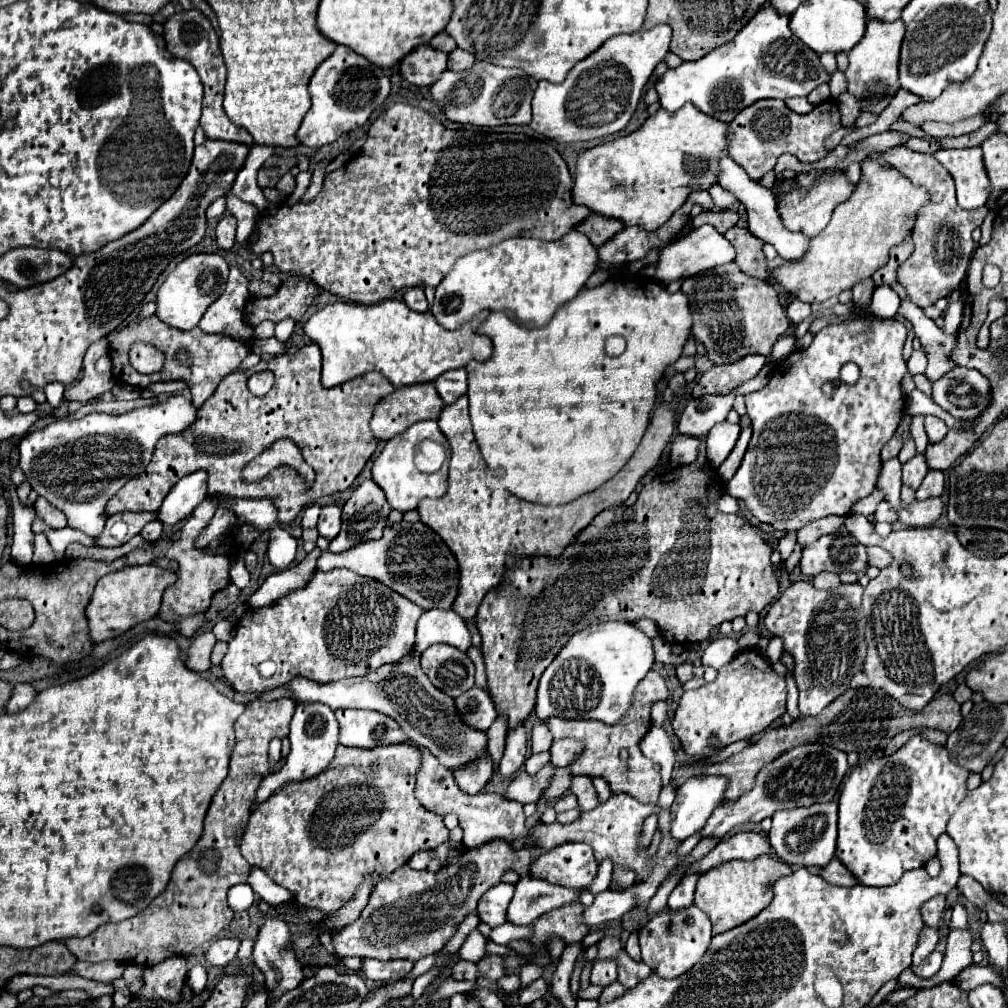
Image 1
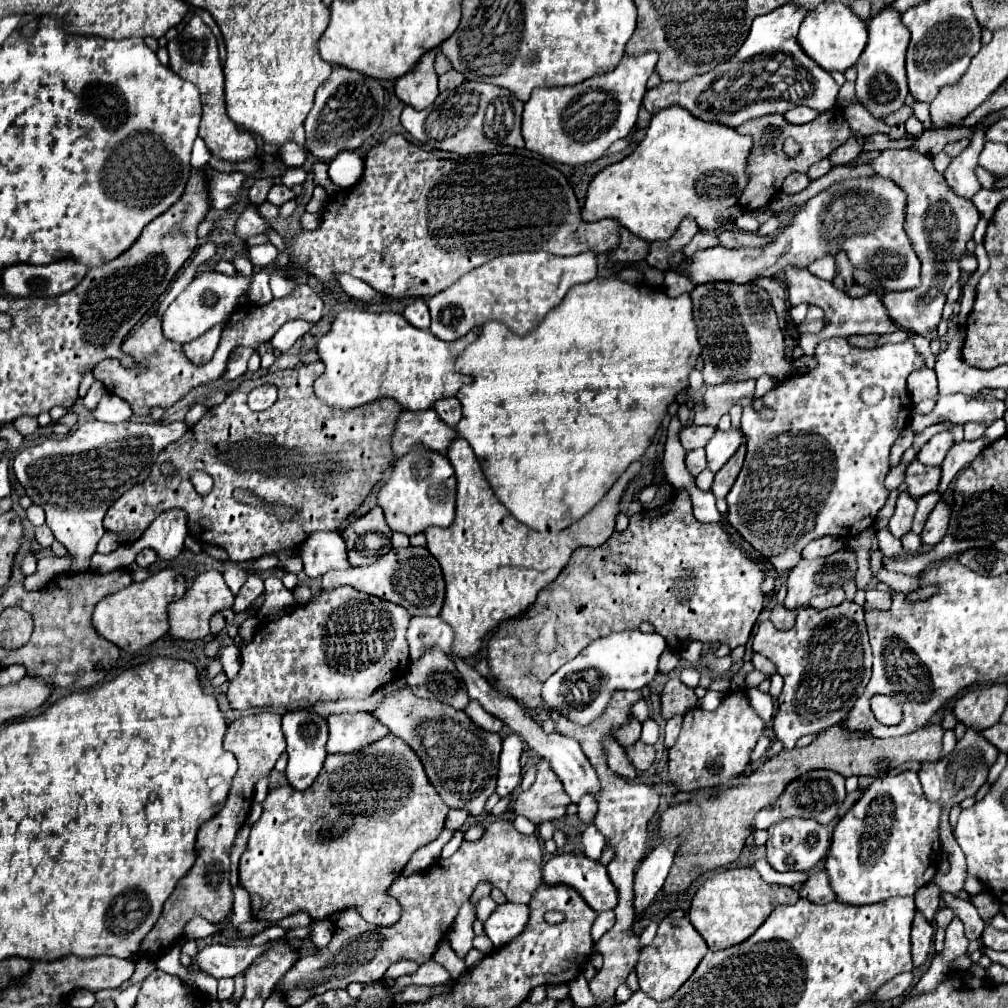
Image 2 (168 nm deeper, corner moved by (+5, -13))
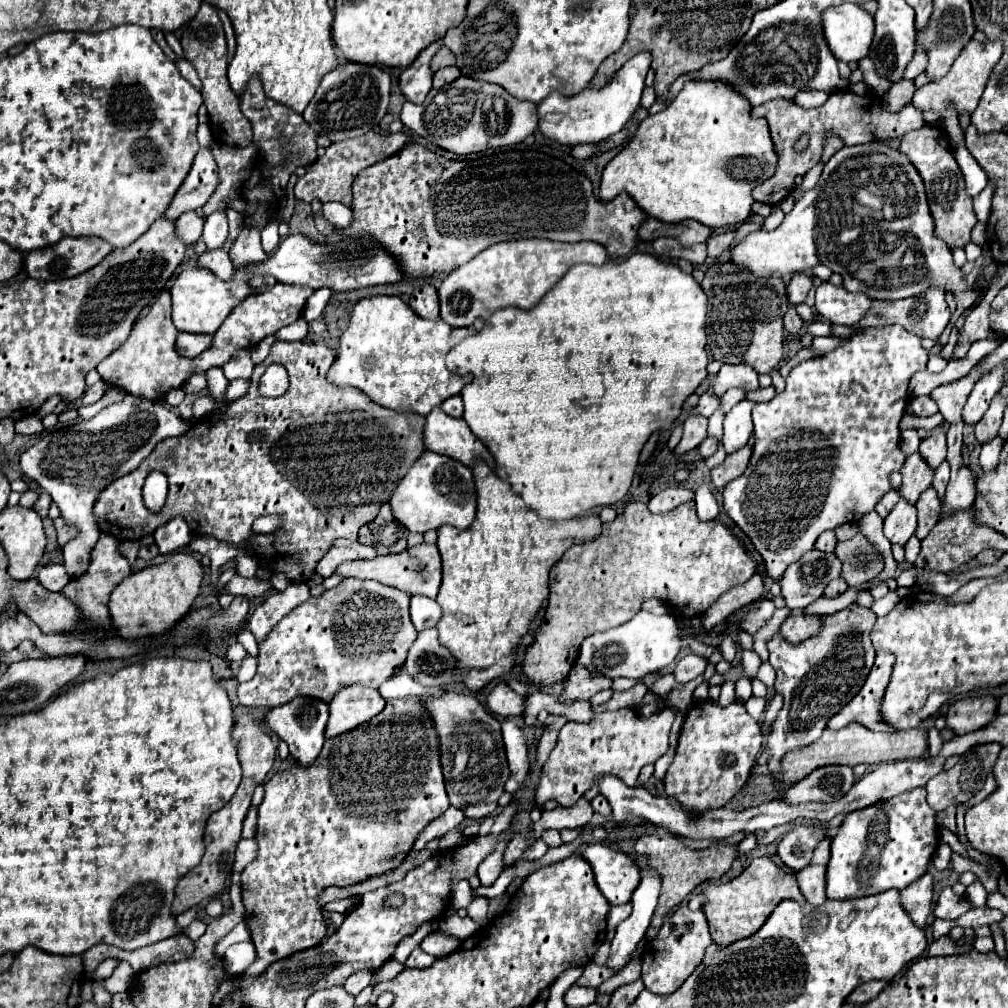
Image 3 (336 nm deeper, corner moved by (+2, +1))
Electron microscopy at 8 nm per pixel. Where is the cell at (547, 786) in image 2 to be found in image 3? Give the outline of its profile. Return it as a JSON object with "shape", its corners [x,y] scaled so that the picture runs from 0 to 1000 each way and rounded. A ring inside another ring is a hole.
{"shape":[[[616,702],[612,706],[596,706],[584,718],[563,716],[555,724],[553,738],[537,764],[529,792],[531,800],[539,802],[545,794],[553,794],[555,800],[568,800],[590,778],[590,770],[594,768],[610,768],[620,778],[630,780],[634,764],[662,746],[668,712],[668,702],[658,702],[644,712],[636,712],[628,702]]]}

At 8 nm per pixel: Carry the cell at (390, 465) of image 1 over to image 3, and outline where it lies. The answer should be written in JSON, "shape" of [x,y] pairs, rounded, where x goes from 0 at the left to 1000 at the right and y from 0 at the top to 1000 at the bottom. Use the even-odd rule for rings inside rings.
{"shape":[[[422,446],[396,476],[386,500],[392,516],[408,528],[420,530],[424,526],[434,526],[439,520],[463,524],[471,514],[471,480],[467,464],[445,452]]]}

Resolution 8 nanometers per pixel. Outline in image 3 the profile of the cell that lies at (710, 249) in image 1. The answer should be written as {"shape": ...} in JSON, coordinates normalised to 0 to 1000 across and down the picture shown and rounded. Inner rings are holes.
{"shape":[[[860,141],[860,143],[850,143],[850,145],[836,145],[830,153],[824,155],[824,159],[818,163],[818,169],[811,181],[811,185],[807,188],[801,188],[787,204],[787,208],[783,212],[779,212],[779,218],[773,226],[769,228],[751,228],[751,230],[745,230],[741,232],[739,236],[735,236],[733,240],[729,240],[725,246],[723,246],[723,260],[727,262],[733,262],[737,266],[741,266],[745,272],[749,274],[781,274],[781,272],[789,272],[789,270],[797,270],[797,268],[803,268],[807,266],[809,262],[820,262],[826,270],[834,272],[836,274],[836,284],[842,288],[842,290],[856,290],[868,298],[892,298],[892,296],[900,296],[900,294],[908,294],[912,290],[918,290],[922,284],[934,284],[936,288],[939,290],[945,290],[949,294],[949,304],[951,304],[951,310],[963,306],[975,286],[971,282],[967,284],[959,284],[957,282],[957,274],[953,272],[953,268],[949,268],[945,264],[945,256],[943,256],[943,248],[939,244],[934,242],[934,238],[928,238],[926,234],[926,218],[924,218],[924,210],[920,206],[920,200],[918,200],[918,187],[916,187],[916,179],[910,175],[906,163],[900,159],[900,155],[896,155],[892,149],[884,147],[884,145],[878,145],[874,141]]]}

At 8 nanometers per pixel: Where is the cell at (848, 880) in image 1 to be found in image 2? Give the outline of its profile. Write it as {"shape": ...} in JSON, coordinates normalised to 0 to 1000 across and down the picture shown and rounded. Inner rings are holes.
{"shape":[[[819,863],[806,865],[806,869],[798,875],[798,879],[794,883],[794,891],[800,891],[800,893],[810,895],[810,897],[821,897],[821,895],[829,893],[829,889],[827,889],[827,885],[823,881]]]}

